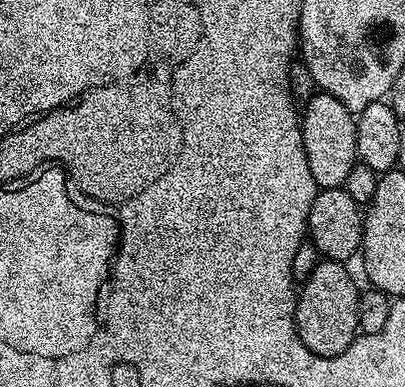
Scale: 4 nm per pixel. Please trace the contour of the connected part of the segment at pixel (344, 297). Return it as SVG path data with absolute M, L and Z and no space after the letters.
M321 261L300 284L297 292L295 325L301 346L319 357L342 355L359 334L359 286L349 276L344 262Z

